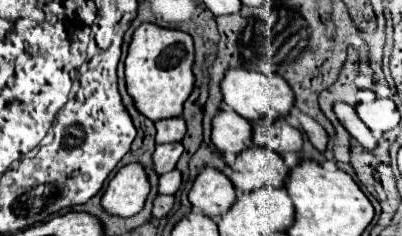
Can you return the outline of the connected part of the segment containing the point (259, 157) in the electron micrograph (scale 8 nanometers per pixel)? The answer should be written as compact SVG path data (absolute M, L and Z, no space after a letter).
M249 144L231 166L233 176L231 182L239 192L251 192L255 188L263 188L267 184L279 188L285 184L289 168L283 158L271 148Z

